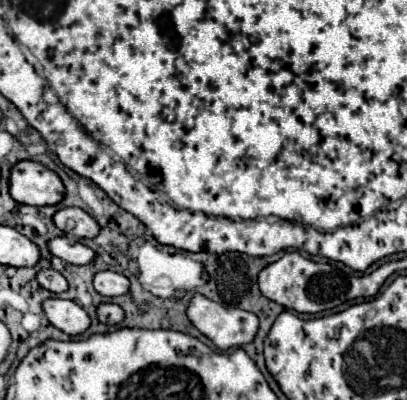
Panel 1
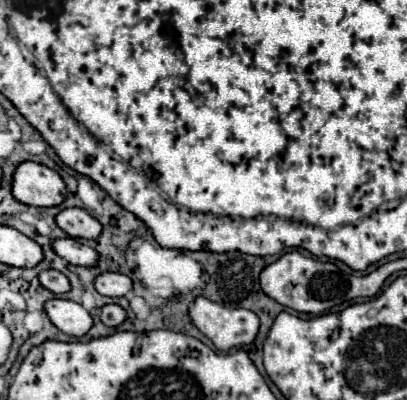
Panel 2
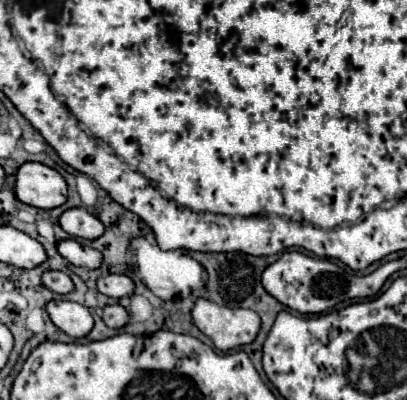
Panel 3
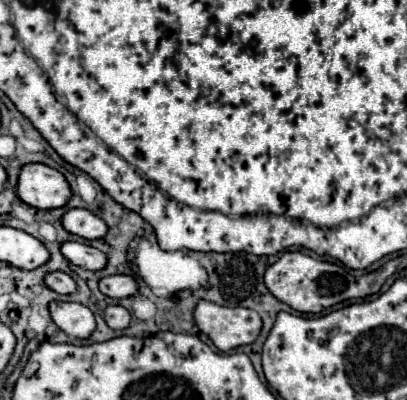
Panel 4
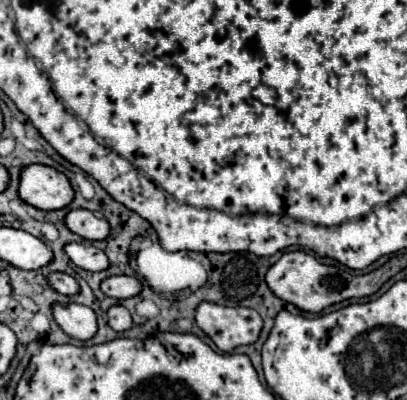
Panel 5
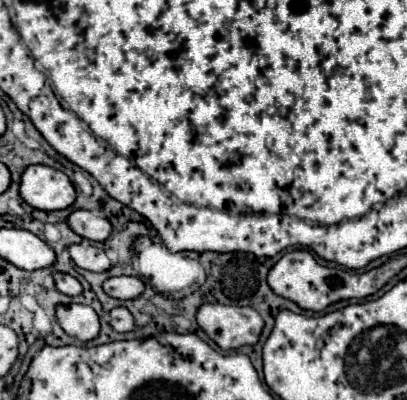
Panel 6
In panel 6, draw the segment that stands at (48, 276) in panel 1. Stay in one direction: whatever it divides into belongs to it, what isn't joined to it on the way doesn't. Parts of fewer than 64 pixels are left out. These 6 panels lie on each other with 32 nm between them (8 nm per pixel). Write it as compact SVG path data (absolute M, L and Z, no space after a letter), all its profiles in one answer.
M56 272L54 280L56 280L56 286L58 286L58 290L62 294L66 294L66 296L78 296L78 294L82 294L82 284L74 276Z

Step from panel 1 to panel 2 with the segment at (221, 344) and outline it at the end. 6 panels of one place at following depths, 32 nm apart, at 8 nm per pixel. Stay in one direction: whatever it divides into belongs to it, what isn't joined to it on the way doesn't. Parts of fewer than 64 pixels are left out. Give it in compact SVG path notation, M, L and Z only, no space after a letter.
M198 296L190 308L194 326L212 340L218 350L230 350L254 342L260 320L244 308L226 308L204 296Z

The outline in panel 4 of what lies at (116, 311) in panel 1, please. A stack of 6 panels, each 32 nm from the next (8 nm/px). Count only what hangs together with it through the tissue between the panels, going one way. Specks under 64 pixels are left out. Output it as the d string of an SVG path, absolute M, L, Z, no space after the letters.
M120 304L108 306L108 308L104 310L104 316L106 316L106 324L108 324L112 330L124 330L124 328L130 326L130 320L132 320L130 312L128 312L124 306L120 306Z

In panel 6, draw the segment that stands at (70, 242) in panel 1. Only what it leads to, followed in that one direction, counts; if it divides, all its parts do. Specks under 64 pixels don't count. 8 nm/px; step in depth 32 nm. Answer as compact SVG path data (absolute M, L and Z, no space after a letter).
M74 244L70 246L70 256L76 262L76 266L90 270L90 272L106 272L112 268L110 258L104 250L92 246L92 244Z

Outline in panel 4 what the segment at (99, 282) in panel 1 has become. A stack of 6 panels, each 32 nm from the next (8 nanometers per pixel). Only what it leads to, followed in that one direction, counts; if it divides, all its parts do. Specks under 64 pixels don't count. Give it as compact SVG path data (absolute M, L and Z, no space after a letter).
M106 276L100 280L100 290L102 294L110 296L110 298L128 298L134 296L138 292L138 284L132 276Z

